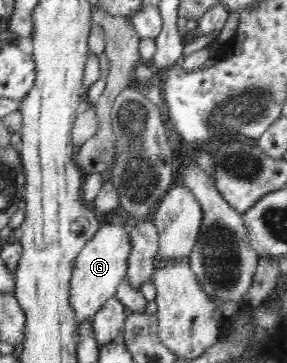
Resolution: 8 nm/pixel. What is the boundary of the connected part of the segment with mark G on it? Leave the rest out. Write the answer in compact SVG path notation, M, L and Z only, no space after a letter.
M107 221L79 252L71 275L69 304L75 312L77 327L85 320L91 320L97 310L110 298L115 296L119 283L128 275L128 259L131 253L129 229L122 222Z

